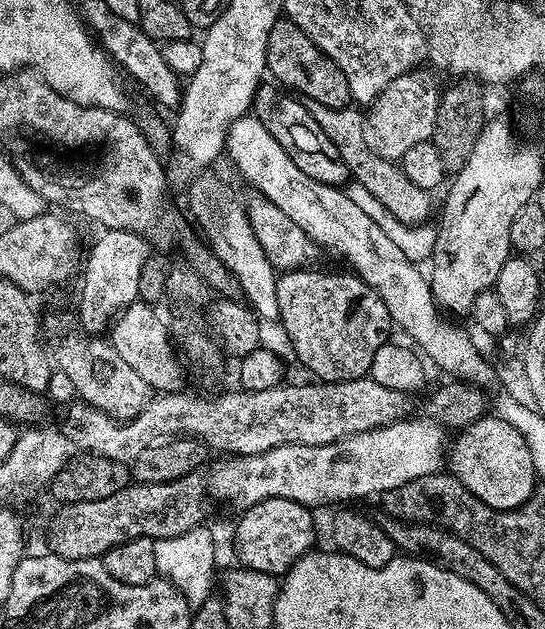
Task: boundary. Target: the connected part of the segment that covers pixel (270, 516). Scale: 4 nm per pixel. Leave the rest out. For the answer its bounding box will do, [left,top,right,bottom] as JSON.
[235,498,316,576]

